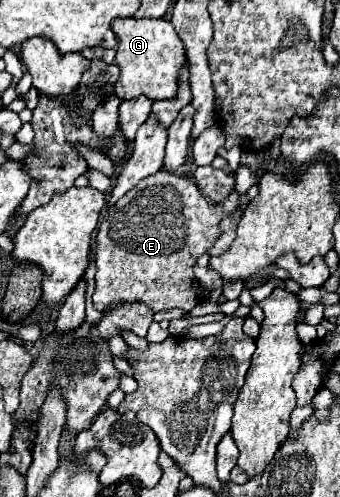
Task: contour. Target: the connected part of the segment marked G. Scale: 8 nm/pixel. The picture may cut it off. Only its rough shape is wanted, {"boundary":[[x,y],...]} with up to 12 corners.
{"boundary":[[113,20],[115,94],[169,100],[187,56],[169,20]]}

